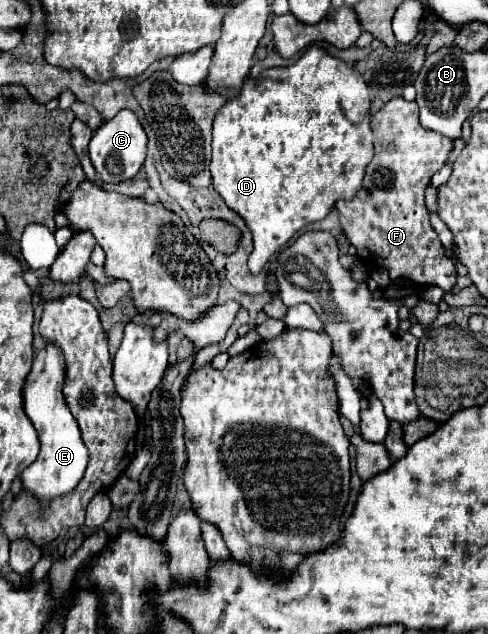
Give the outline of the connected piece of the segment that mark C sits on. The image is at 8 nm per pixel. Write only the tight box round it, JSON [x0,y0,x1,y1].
[89,110,147,182]

